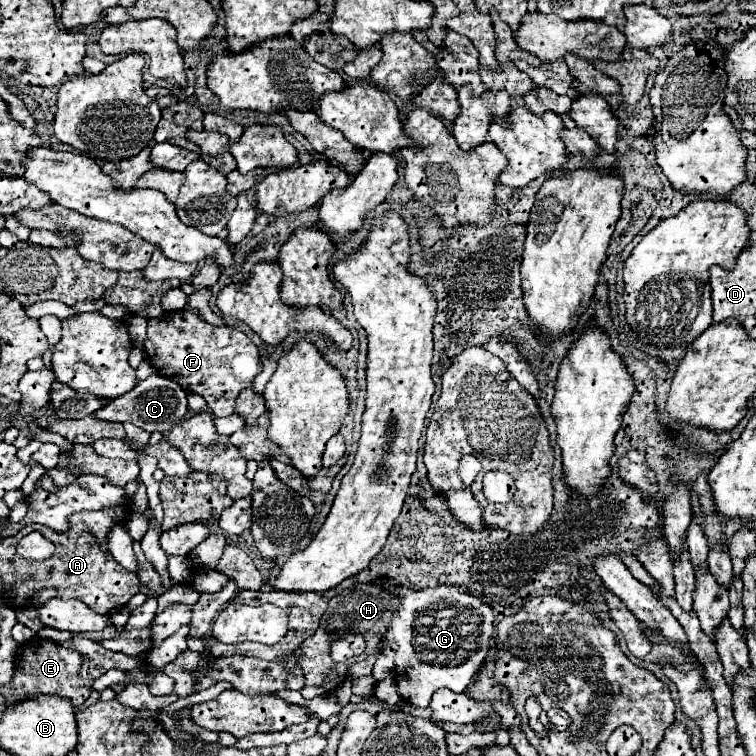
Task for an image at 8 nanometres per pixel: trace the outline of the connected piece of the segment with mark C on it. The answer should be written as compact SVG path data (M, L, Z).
M154 371L148 379L140 381L130 393L124 393L122 397L112 399L102 411L96 411L94 415L98 419L110 419L110 421L120 421L120 423L130 421L148 433L154 433L154 431L166 433L178 421L182 421L186 417L186 409L188 409L186 391L178 383L174 383L174 379Z

